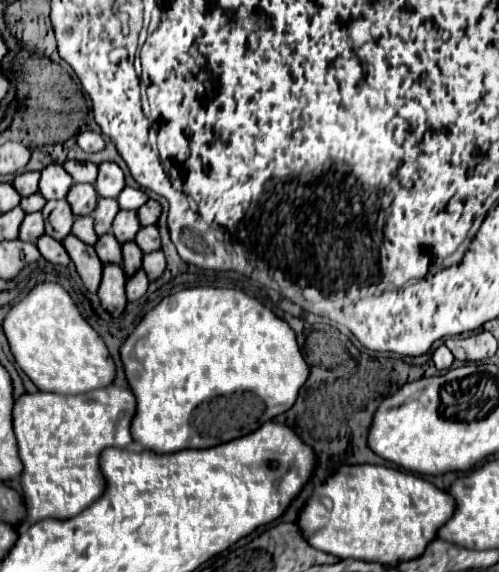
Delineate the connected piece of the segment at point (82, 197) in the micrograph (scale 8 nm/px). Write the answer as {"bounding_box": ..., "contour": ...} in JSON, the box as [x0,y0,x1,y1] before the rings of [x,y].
{"bounding_box":[67,184,99,216],"contour":[[[73,184],[67,194],[67,200],[75,216],[87,216],[97,208],[99,194],[93,184]]]}

